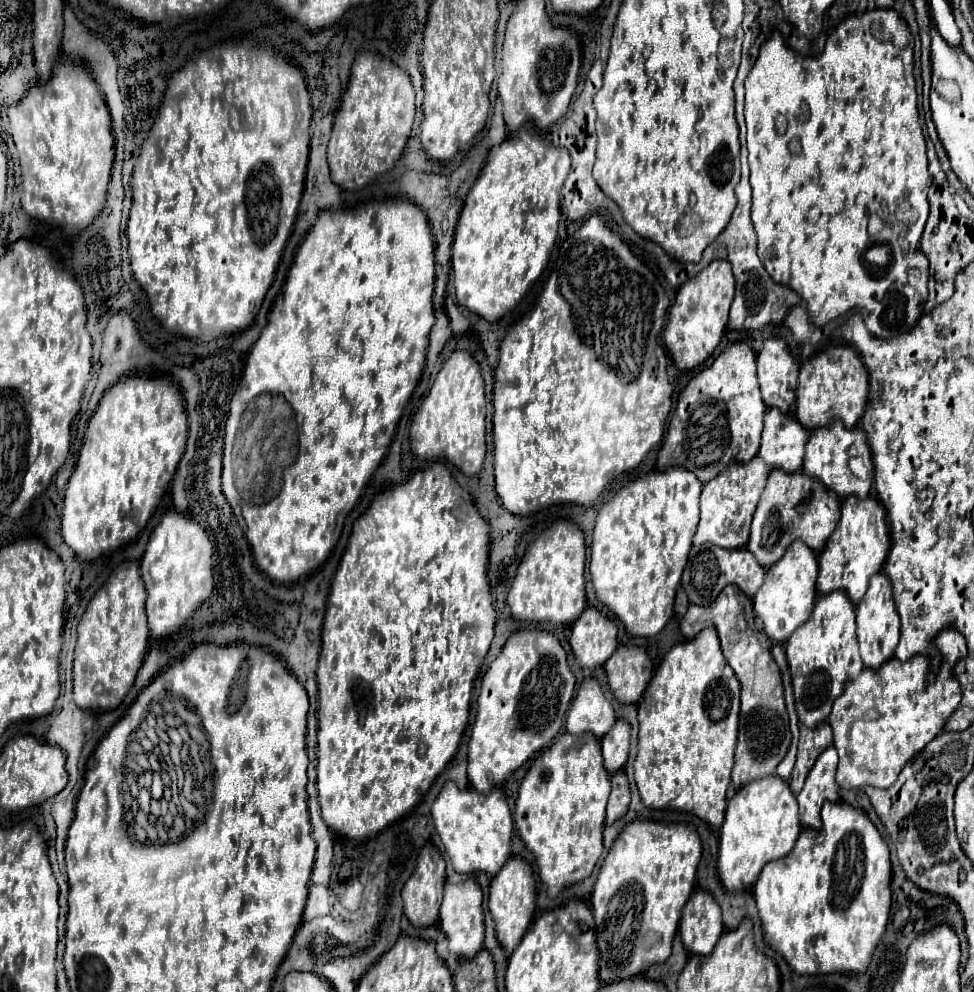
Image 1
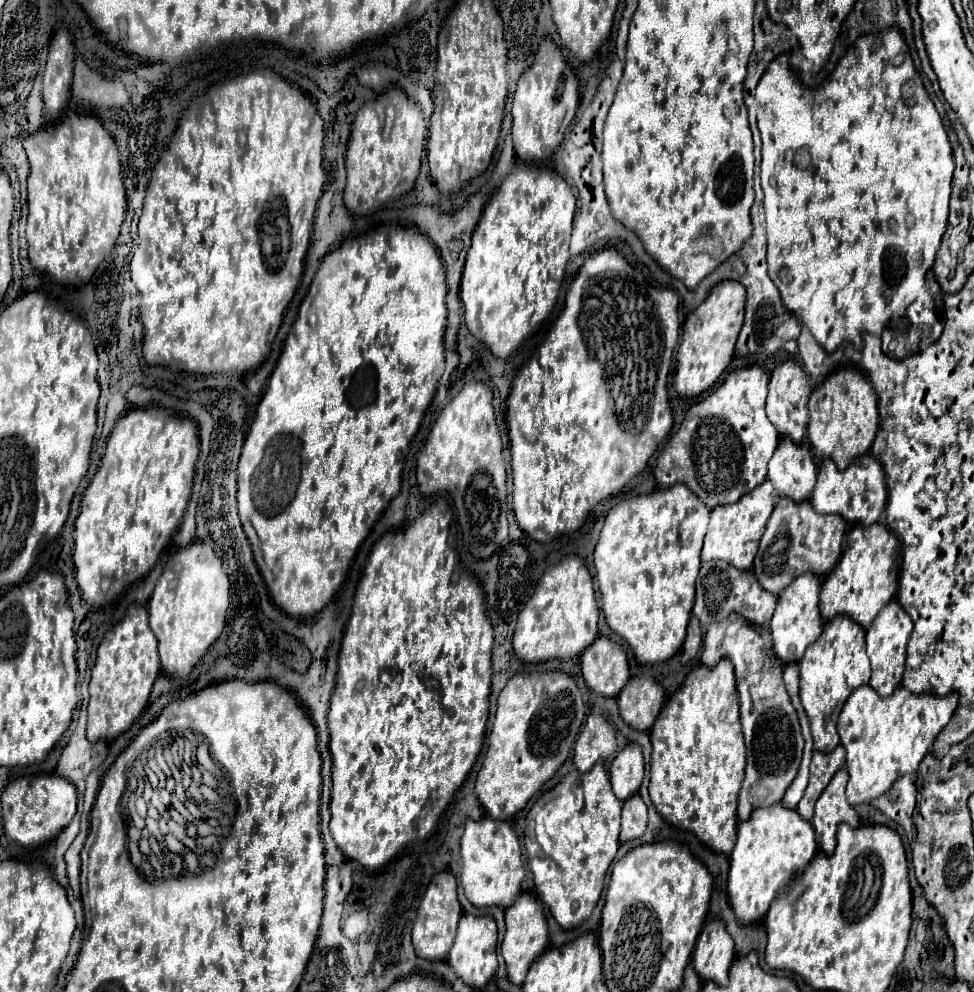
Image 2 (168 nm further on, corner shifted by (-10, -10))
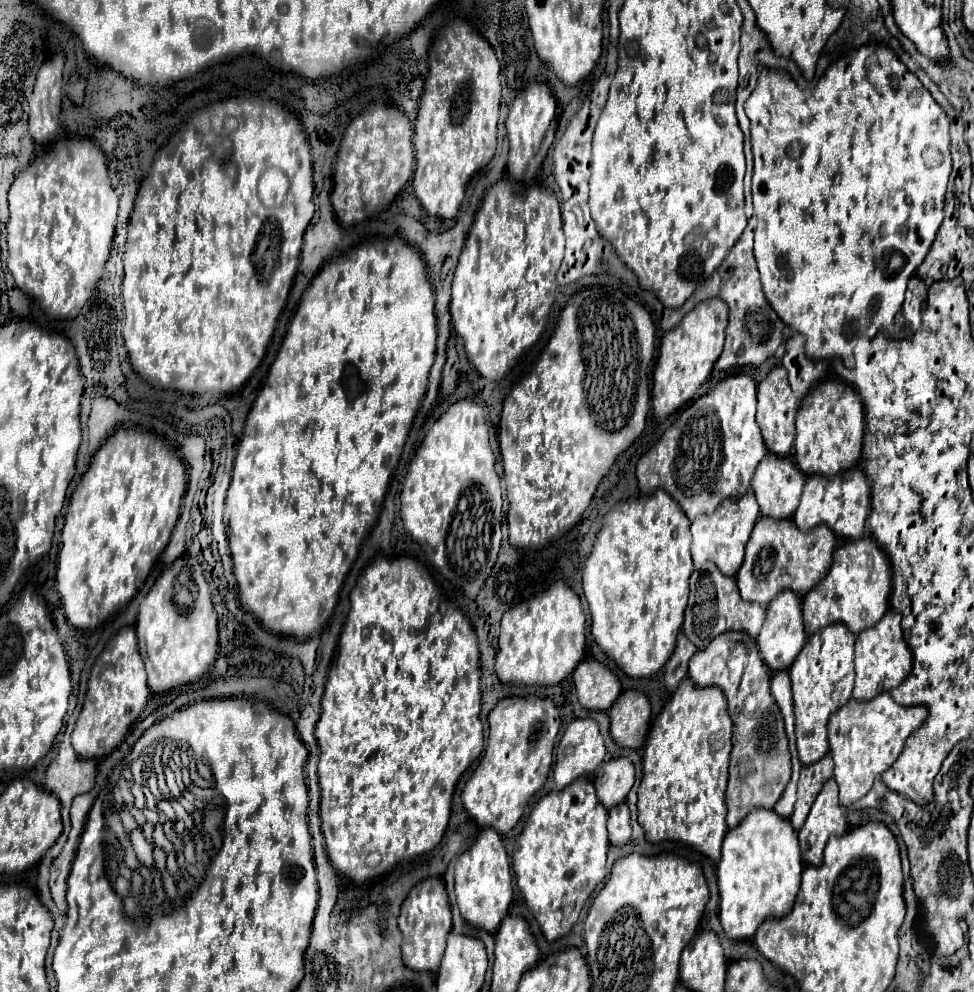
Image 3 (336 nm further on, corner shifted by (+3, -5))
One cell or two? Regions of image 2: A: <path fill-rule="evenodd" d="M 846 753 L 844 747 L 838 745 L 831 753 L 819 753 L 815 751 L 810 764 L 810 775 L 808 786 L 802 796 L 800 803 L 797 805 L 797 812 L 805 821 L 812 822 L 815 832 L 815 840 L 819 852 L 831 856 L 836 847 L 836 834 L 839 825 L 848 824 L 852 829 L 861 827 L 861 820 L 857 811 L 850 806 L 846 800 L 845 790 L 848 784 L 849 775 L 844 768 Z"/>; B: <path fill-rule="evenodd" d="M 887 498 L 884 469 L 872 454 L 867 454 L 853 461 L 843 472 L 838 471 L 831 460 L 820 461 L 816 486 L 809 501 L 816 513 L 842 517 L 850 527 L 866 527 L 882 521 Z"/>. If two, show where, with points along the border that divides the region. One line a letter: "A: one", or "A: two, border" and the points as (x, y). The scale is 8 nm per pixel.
A: two, border (843, 768), (829, 780), (821, 792), (814, 806), (812, 821)
B: one

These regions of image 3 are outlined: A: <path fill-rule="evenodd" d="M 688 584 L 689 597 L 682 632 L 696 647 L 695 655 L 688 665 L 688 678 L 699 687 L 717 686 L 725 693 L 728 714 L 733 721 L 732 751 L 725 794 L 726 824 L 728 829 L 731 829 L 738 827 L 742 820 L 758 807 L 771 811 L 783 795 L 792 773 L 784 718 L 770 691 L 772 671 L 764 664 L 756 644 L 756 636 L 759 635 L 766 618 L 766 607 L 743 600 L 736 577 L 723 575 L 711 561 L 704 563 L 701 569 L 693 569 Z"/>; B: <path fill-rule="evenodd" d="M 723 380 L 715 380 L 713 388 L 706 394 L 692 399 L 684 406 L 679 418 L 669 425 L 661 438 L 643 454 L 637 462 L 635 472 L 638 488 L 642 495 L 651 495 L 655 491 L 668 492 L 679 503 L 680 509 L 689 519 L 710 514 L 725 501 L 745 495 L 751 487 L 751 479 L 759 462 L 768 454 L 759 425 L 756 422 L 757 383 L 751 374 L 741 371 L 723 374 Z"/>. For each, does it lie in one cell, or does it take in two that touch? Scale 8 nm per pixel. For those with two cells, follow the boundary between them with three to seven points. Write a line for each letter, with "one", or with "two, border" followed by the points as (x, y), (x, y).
A: two, border (755, 638), (746, 631), (730, 629), (719, 633), (704, 648), (696, 649)
B: one

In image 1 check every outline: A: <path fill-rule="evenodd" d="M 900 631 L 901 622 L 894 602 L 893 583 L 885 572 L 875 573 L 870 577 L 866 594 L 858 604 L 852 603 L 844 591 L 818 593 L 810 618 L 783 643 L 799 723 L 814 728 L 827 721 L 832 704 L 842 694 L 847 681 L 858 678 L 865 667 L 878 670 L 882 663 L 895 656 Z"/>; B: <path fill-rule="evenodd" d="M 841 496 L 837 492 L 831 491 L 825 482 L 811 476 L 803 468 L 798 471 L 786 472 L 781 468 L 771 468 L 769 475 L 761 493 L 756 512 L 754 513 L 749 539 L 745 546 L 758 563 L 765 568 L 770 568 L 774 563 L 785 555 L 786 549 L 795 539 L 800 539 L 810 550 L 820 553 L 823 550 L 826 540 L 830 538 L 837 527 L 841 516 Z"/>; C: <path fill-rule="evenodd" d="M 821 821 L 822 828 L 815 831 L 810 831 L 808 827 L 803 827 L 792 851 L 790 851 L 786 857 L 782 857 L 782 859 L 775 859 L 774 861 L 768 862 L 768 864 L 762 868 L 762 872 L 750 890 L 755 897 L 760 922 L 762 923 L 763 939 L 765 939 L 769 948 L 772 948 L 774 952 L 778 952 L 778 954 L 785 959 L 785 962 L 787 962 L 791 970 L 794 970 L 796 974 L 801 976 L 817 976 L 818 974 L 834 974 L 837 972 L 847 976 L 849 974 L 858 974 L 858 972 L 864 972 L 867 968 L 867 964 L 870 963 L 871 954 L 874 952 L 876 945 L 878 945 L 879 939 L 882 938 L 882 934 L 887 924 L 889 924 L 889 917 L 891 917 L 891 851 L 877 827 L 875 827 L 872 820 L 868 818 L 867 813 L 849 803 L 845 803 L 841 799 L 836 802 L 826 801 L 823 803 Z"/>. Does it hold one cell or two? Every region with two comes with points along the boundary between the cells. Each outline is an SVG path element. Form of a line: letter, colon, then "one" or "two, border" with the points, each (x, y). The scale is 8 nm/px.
A: two, border (855, 604), (854, 619), (858, 652), (865, 666)
B: one
C: one

